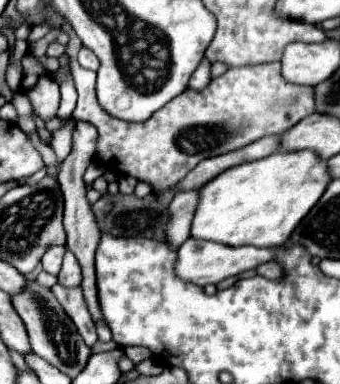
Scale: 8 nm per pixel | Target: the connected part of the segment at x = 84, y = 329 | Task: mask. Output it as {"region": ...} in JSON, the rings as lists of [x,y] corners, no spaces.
{"region":[[[59,283],[51,287],[53,295],[57,297],[57,301],[61,303],[61,307],[65,309],[65,313],[71,317],[71,321],[75,323],[79,335],[83,337],[85,345],[87,347],[93,347],[95,341],[97,341],[97,333],[95,333],[95,323],[91,321],[89,317],[89,311],[85,307],[85,301],[83,301],[83,293],[81,293],[81,287],[77,289],[67,289],[67,287],[61,287]]]}

